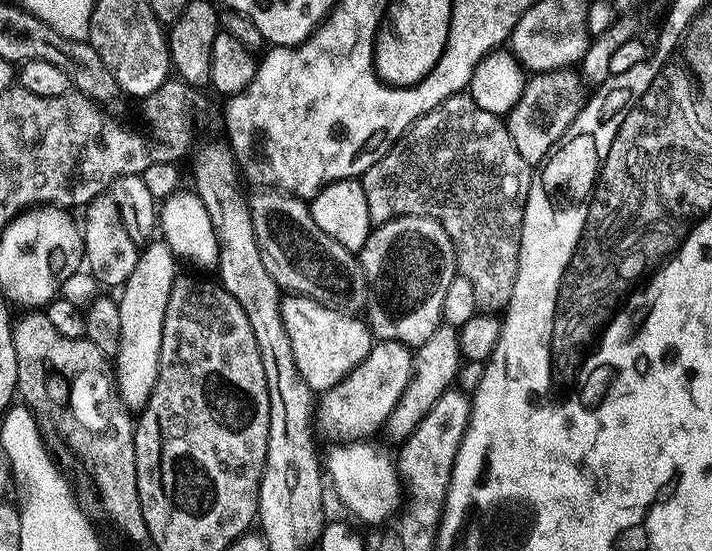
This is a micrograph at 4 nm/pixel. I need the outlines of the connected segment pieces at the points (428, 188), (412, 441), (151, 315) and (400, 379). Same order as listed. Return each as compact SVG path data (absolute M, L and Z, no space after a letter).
M457 94L446 98L434 110L422 114L422 118L418 118L412 123L404 131L399 142L382 158L378 158L378 162L374 162L374 166L370 166L370 170L364 172L362 183L366 190L366 200L367 205L370 206L370 216L373 225L385 224L387 220L395 220L397 216L410 216L413 214L433 216L437 225L441 229L444 227L443 235L454 242L459 271L473 283L474 294L476 294L479 307L485 313L496 314L501 310L507 309L510 302L510 294L514 294L514 282L518 274L518 254L520 253L522 222L524 221L524 211L526 210L528 195L532 189L533 179L533 165L528 164L525 158L522 158L522 155L518 152L517 147L514 146L514 142L511 141L511 136L508 133L507 123L501 117L490 114L490 110L482 110L482 106L478 106L478 102L474 102L471 94Z
M453 386L449 388L452 396L446 395L444 392L442 398L438 398L438 402L434 402L434 406L426 414L426 418L422 418L422 422L418 422L418 426L403 441L404 446L398 451L398 467L400 472L408 472L408 476L412 476L412 488L416 488L416 496L420 496L422 502L422 522L426 522L424 518L428 518L430 514L430 522L432 518L441 518L444 515L444 500L447 498L448 487L451 484L452 471L455 468L456 459L459 458L459 450L464 442L464 435L468 430L468 423L472 418L473 401L459 387Z
M154 240L146 244L139 256L134 273L121 289L117 304L122 325L122 341L119 342L119 352L114 357L114 382L121 399L126 398L127 407L139 405L140 400L148 398L152 393L154 382L157 380L158 366L162 344L162 328L165 326L166 307L169 305L171 290L175 282L178 269L178 259L164 240Z
M376 340L363 363L338 386L323 393L318 400L318 420L336 424L344 438L368 438L387 425L390 414L400 404L412 378L414 352L409 345L393 340Z

